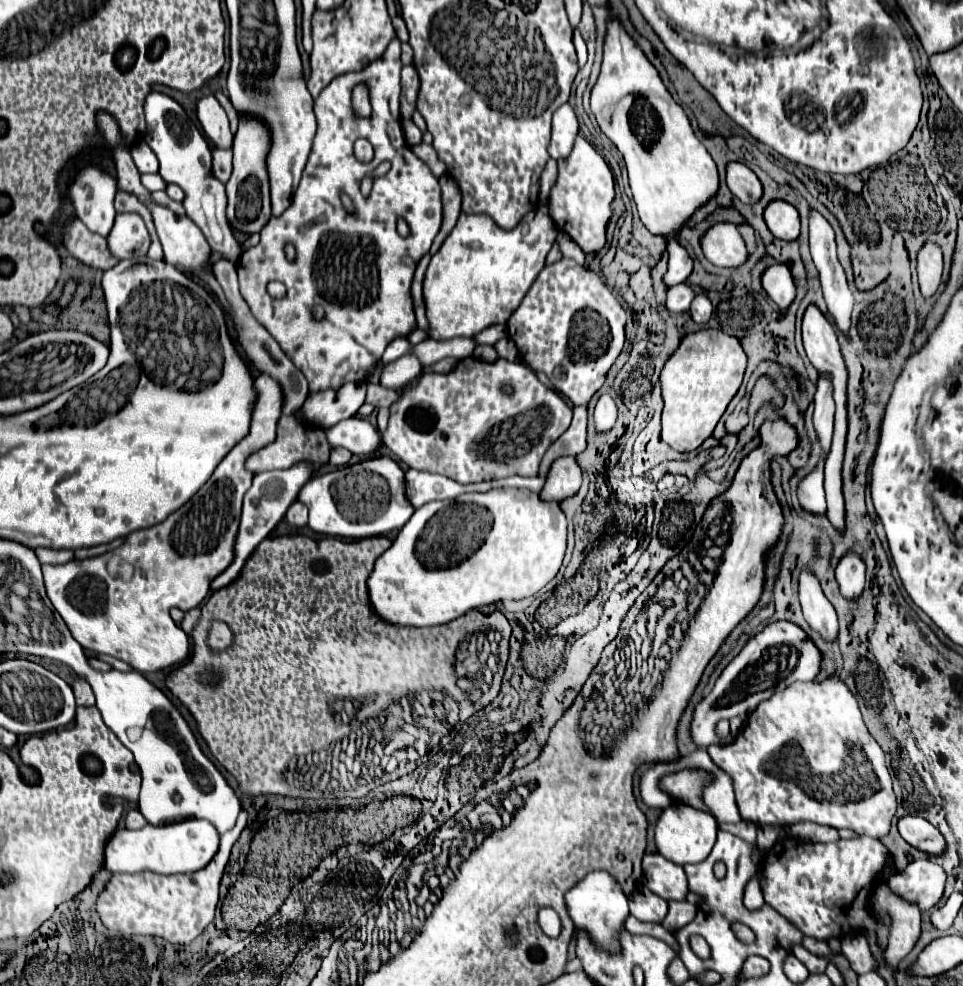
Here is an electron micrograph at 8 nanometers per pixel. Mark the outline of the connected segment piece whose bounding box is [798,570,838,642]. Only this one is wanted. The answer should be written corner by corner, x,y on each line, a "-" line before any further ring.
808,570
800,574
800,604
806,622
814,632
818,632
826,642
836,642
838,618
834,606
824,596
816,576

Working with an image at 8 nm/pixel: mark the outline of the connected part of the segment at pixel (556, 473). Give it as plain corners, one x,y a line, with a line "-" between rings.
572,456
558,458
546,476
546,484
540,492
540,496
542,496
542,500
562,502
568,496
574,496
578,492
580,484
582,484
582,470
580,470
576,458
572,458

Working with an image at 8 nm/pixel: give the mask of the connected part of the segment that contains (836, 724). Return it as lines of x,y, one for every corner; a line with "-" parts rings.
834,672
830,678
820,680
820,682
794,682
788,688
784,688
782,692
774,692
774,696
770,696
768,700
762,700
762,704
758,704
758,708
748,716
748,722
744,724
742,732
730,744
724,744
724,746
712,744
708,748
708,754
714,760
714,764
718,764
734,780
738,812
740,812
742,820
746,820
746,822
752,822
756,826
758,824
760,826
774,826
774,824
790,826
790,824
798,824
798,822
816,822
816,824
824,824
824,826
832,826
832,828
850,828
850,830
858,832
860,836
872,836
872,838
882,838
890,830
890,820
896,812
896,796
892,790
892,778
890,778
886,762
884,762
884,752
878,746
878,742
872,738
872,734
868,732
868,728
862,720
858,702
838,672

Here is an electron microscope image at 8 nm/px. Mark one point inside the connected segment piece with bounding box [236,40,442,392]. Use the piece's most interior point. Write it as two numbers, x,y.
352,265

